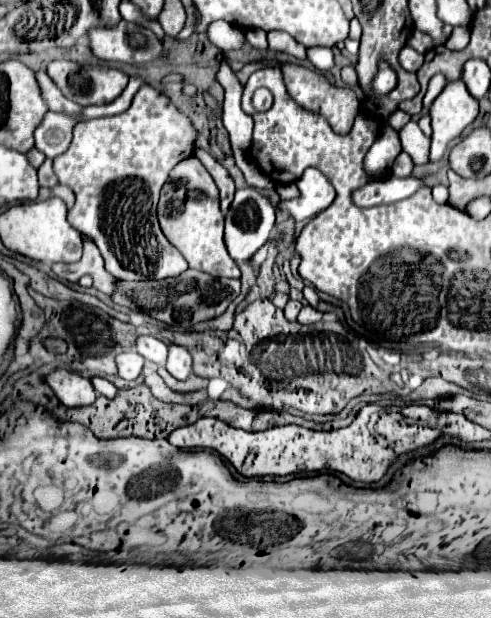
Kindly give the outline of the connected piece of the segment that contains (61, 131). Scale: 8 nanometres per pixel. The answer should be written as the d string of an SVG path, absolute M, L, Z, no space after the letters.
M48 112L44 122L36 128L36 148L44 152L48 158L56 158L64 154L72 140L72 128L76 122L68 118L66 114Z

